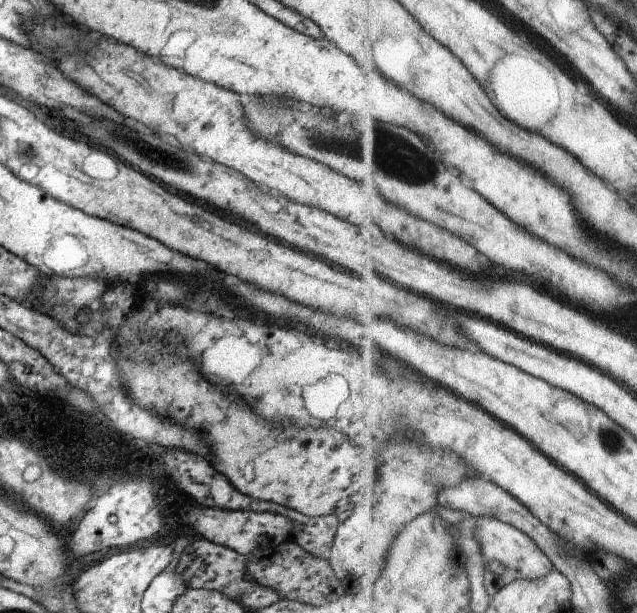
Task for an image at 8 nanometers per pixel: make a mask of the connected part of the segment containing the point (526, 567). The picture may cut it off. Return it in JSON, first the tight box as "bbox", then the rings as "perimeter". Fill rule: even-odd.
{"bbox":[477,518,556,597],"perimeter":[[[485,518],[477,533],[487,561],[486,582],[489,593],[495,597],[502,589],[522,579],[540,580],[556,570],[552,557],[525,530],[506,521]]]}

